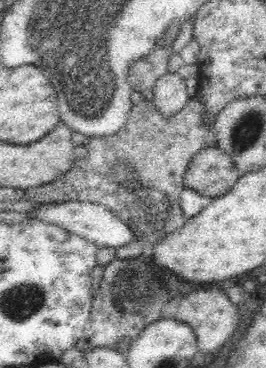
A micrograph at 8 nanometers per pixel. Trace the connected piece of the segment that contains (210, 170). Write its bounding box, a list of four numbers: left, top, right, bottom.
[183,146,241,198]

